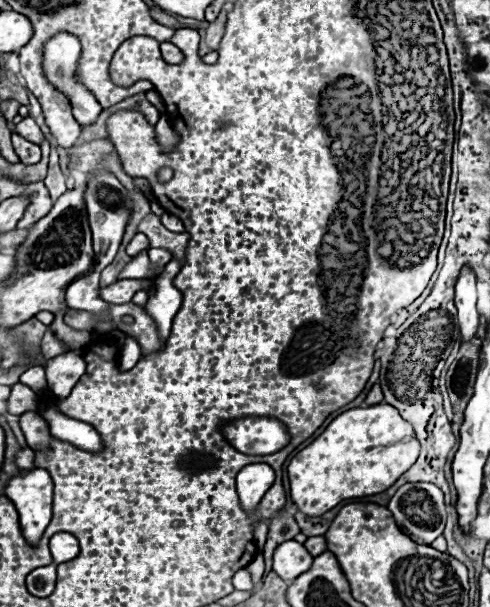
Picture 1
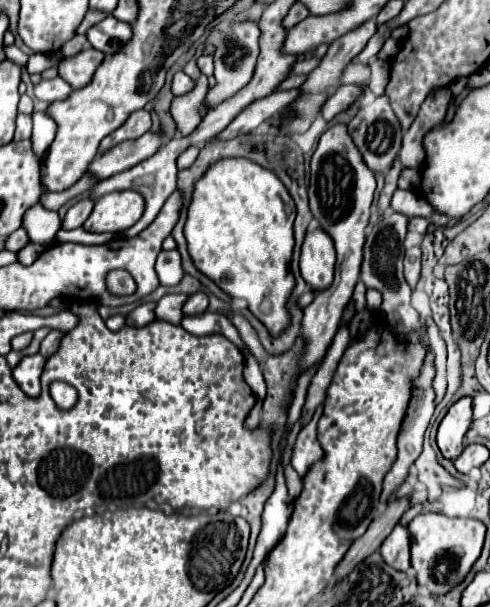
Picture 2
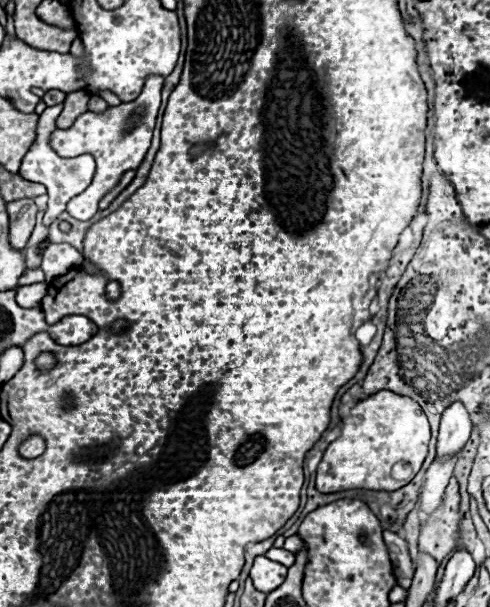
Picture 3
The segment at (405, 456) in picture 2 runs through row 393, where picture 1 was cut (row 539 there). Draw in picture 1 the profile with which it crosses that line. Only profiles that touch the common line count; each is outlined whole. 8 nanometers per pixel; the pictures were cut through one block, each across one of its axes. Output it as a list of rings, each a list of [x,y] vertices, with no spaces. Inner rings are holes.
[[[408,482],[396,490],[396,494],[390,498],[388,510],[394,514],[396,524],[400,530],[416,540],[418,544],[430,544],[434,542],[446,526],[446,506],[444,506],[444,494],[436,484],[430,482]]]

